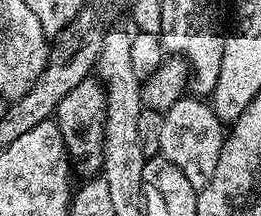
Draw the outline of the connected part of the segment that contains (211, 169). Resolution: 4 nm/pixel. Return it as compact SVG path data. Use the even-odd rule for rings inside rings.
M184 95L179 101L171 105L170 109L162 113L162 126L158 132L158 147L161 156L167 157L180 171L184 171L184 176L188 178L188 183L196 190L203 189L212 179L212 174L216 172L216 162L220 159L220 151L224 140L224 124L213 109L205 100L194 95Z

